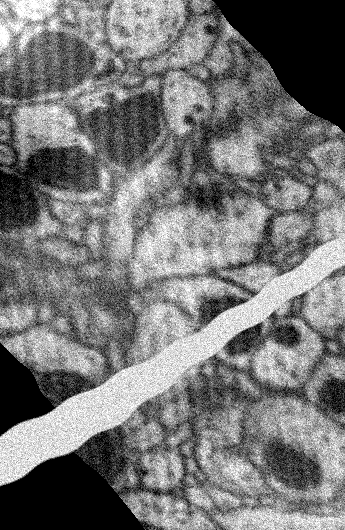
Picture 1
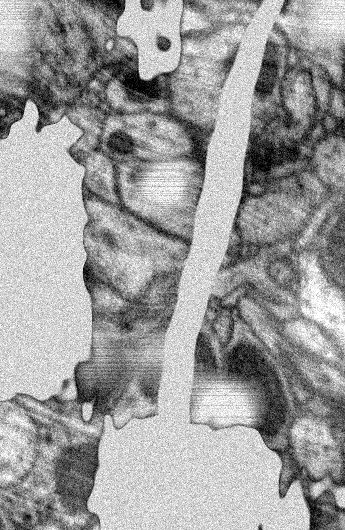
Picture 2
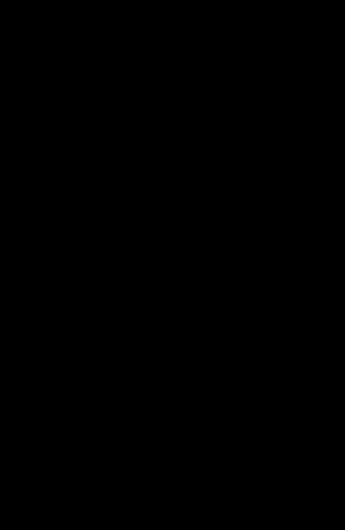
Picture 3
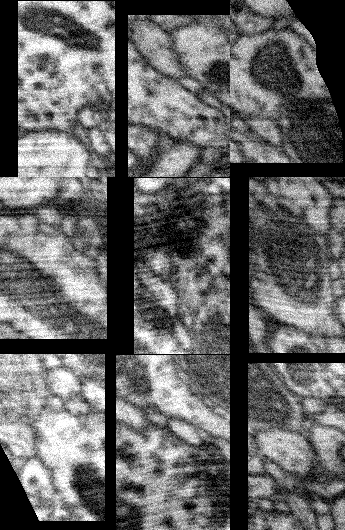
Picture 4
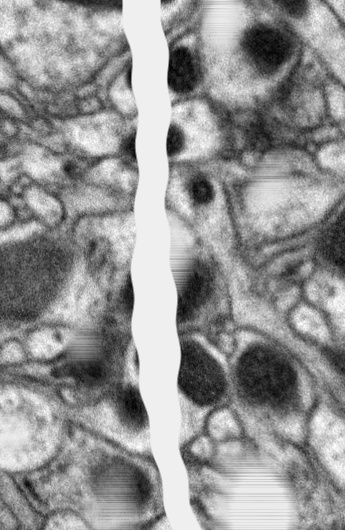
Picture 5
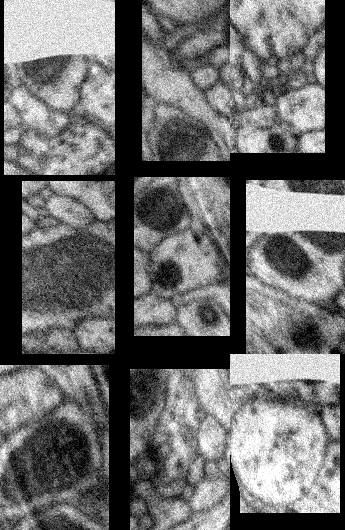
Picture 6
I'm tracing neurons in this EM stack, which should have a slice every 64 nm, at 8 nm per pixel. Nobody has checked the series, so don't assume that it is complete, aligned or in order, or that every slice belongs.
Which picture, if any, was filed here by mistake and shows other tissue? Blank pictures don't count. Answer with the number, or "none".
4

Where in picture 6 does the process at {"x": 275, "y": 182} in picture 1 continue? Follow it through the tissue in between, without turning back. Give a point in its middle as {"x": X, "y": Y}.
{"x": 70, "y": 212}

